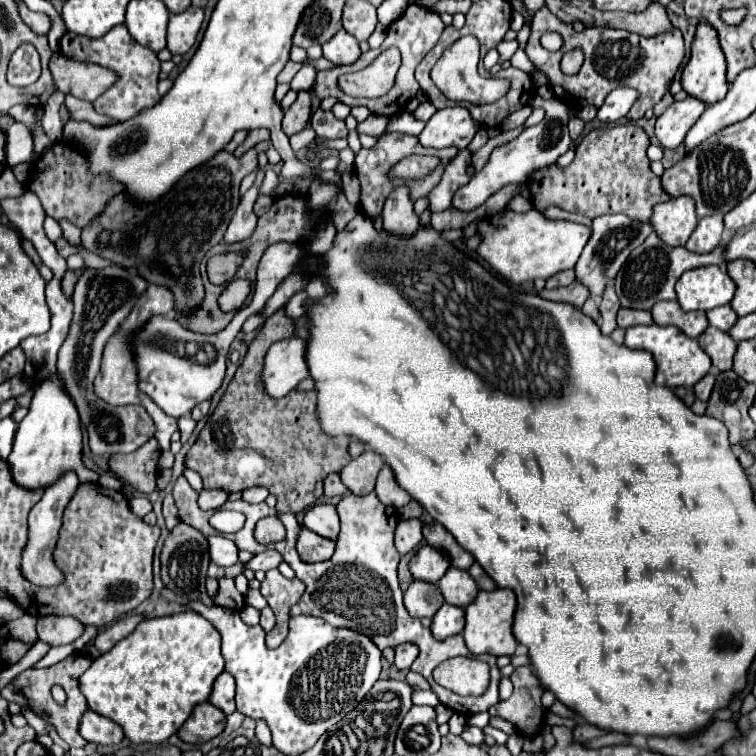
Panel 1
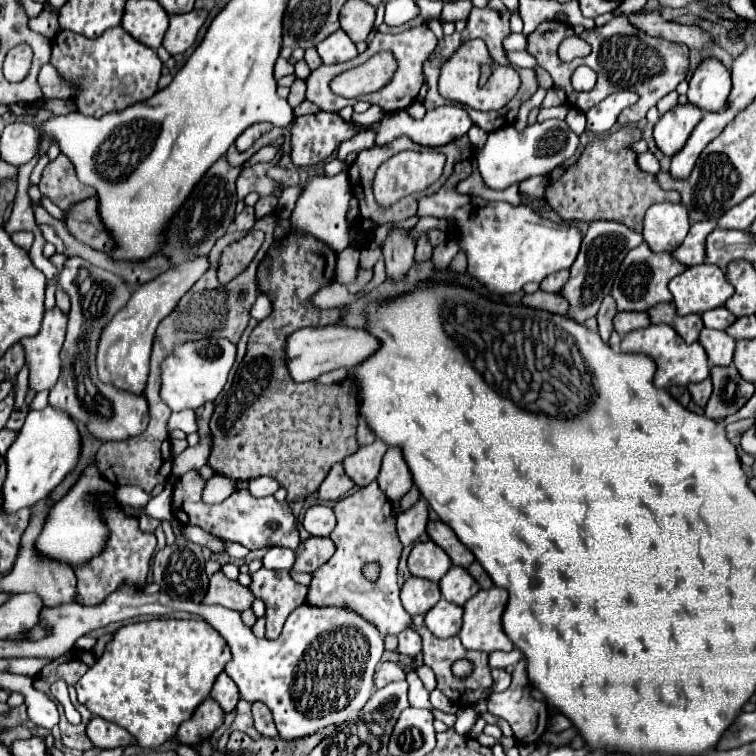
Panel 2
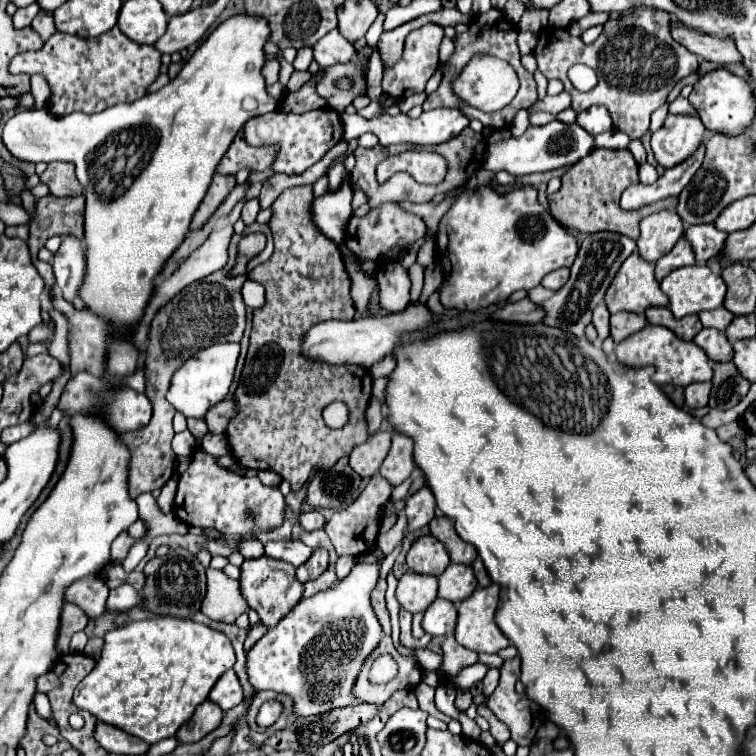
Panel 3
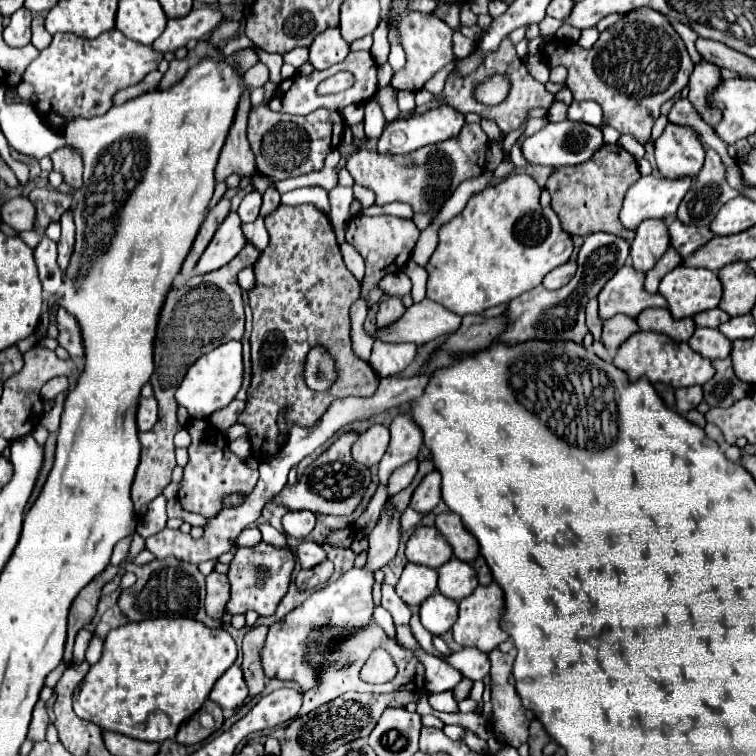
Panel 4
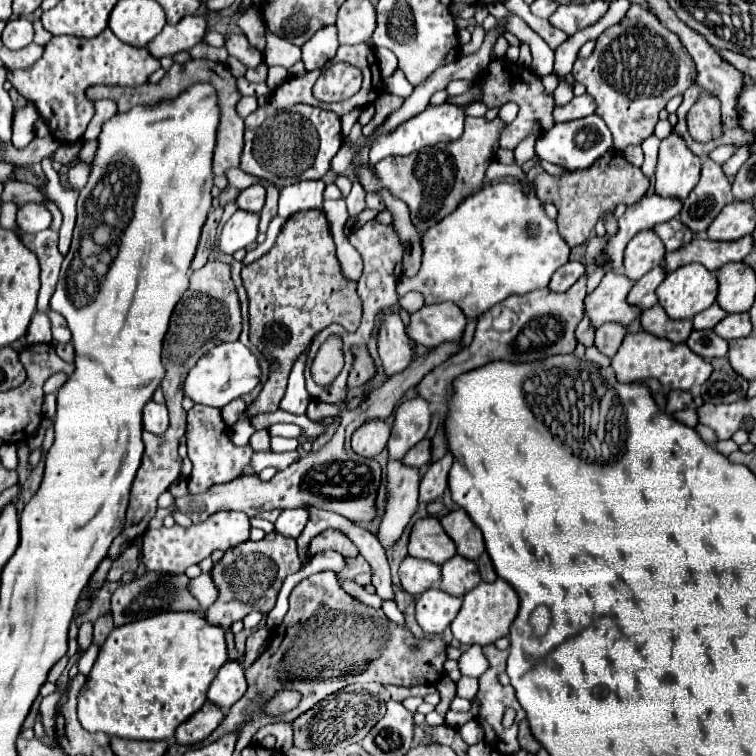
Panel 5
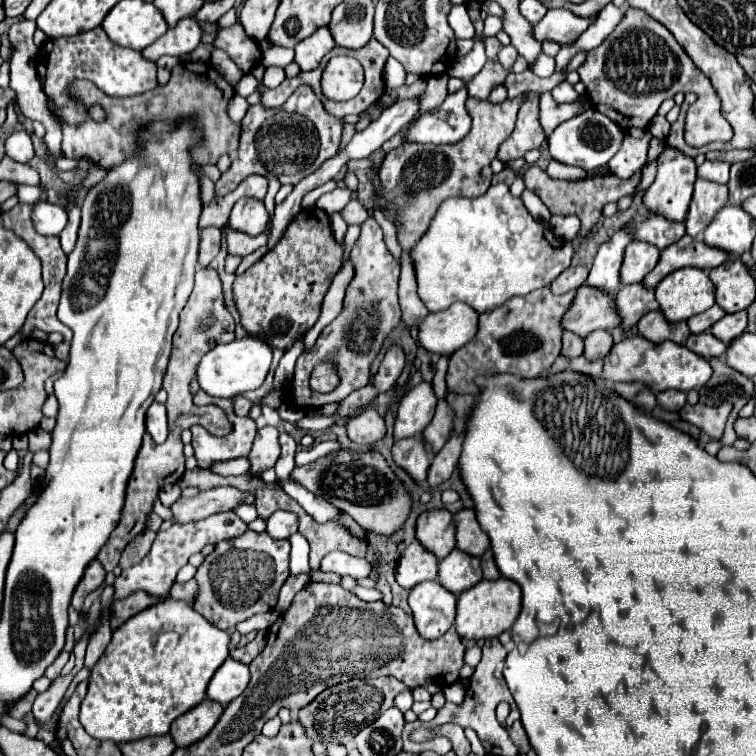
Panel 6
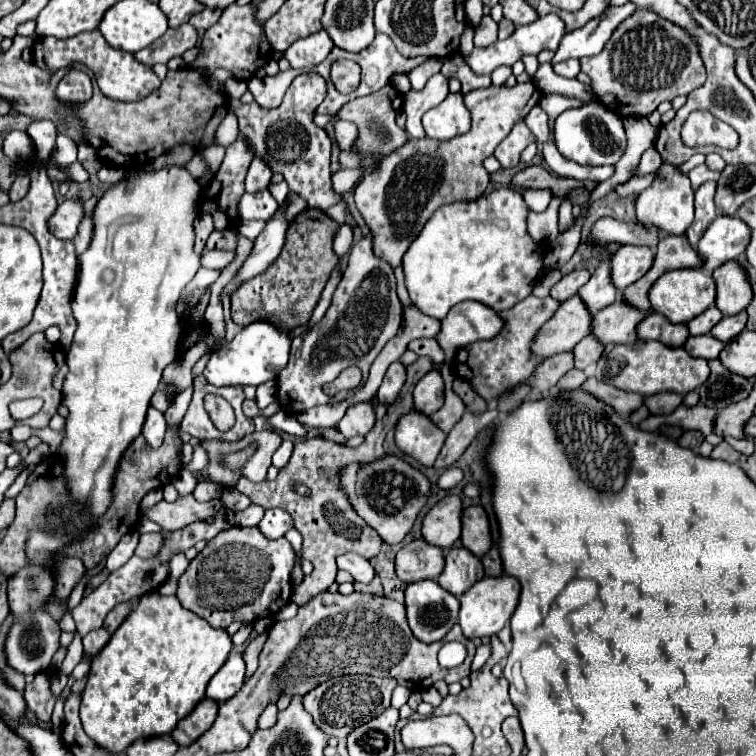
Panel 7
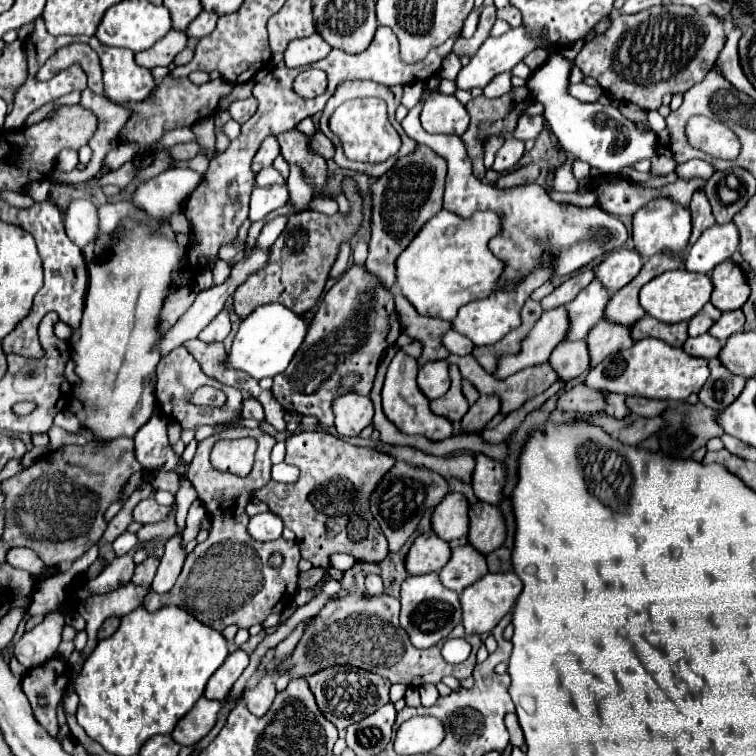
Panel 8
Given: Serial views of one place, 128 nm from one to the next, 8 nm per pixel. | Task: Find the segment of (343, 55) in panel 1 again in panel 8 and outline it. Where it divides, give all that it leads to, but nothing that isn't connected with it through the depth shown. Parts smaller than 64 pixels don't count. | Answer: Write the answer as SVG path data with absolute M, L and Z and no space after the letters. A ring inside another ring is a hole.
M316 32L308 38L292 40L284 52L284 62L288 68L300 68L318 62L320 58L328 56L332 48L322 40L322 36Z

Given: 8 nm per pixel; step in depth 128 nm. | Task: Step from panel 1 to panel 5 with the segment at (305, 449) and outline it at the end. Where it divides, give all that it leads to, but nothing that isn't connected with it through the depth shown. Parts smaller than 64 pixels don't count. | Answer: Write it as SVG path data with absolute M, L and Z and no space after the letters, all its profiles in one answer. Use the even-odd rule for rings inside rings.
M322 210L292 214L272 250L242 268L242 282L250 308L250 342L272 362L268 382L246 410L248 416L256 416L278 410L294 360L320 330L332 322L342 324L346 332L354 332L360 326L362 304L356 296L356 282L344 280L340 272L330 226ZM354 348L352 352L356 352L356 366L352 366L352 372L348 376L348 388L354 388L354 386L368 382L374 374L374 364L372 364L368 350L366 348Z

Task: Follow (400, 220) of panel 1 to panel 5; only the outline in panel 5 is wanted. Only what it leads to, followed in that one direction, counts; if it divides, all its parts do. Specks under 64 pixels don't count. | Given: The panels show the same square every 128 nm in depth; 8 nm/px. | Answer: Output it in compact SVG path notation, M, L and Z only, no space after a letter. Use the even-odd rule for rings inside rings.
M386 312L386 318L378 332L378 354L386 376L402 372L412 362L412 348L406 336L406 328L398 314Z

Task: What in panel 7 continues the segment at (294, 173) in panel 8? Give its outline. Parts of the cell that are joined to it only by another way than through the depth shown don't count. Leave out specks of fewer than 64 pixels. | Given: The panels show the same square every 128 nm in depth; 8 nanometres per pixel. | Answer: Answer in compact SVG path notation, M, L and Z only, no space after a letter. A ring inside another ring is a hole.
M243 220L238 227L238 232L254 241L256 237L262 232L265 228L268 221L262 220Z

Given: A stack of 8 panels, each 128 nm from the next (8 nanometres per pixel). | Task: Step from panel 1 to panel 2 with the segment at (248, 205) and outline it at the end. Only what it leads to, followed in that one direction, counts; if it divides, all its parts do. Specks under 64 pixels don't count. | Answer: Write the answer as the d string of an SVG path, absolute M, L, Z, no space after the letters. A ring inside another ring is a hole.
M246 206L246 208L236 216L236 220L234 220L234 224L236 224L238 230L252 230L254 222L256 222L254 208L248 208L248 206Z

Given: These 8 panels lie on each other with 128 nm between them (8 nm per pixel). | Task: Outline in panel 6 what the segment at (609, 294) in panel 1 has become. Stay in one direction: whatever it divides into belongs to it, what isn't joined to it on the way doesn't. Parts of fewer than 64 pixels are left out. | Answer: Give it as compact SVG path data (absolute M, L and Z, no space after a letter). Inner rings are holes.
M572 332L562 334L562 356L566 358L578 358L584 352L584 340Z

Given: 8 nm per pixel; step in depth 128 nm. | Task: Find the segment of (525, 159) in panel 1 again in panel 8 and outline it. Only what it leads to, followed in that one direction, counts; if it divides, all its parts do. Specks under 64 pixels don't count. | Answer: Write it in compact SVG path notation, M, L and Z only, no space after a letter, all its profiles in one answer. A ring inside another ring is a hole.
M552 54L540 68L536 68L528 78L530 98L544 104L544 118L548 120L560 146L578 160L588 162L600 172L618 174L640 160L652 158L658 150L658 136L652 128L640 130L636 122L628 120L618 108L602 104L586 104L570 96L570 70L572 60Z

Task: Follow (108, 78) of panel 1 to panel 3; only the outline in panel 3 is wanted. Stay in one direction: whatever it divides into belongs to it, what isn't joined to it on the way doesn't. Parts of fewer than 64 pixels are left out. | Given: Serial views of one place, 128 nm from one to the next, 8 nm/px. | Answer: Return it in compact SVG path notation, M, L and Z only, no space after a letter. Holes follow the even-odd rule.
M32 76L30 94L34 96L34 108L44 108L48 102L48 82L42 76Z

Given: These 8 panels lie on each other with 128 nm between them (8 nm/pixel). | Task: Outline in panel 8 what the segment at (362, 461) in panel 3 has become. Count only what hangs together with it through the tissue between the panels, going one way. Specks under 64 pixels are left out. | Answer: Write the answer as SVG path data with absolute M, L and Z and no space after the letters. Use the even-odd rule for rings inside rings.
M348 392L332 402L334 426L340 436L358 436L374 416L374 408L368 396Z

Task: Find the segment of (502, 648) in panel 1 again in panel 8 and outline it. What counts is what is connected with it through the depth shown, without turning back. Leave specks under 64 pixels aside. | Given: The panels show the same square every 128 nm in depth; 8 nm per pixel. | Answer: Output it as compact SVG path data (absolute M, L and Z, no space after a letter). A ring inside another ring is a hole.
M498 572L498 574L486 574L484 578L480 578L476 584L470 584L462 594L460 594L460 602L462 602L462 610L464 610L464 618L462 624L470 634L486 634L492 632L492 628L500 622L500 618L514 606L518 594L522 592L522 582L514 572Z

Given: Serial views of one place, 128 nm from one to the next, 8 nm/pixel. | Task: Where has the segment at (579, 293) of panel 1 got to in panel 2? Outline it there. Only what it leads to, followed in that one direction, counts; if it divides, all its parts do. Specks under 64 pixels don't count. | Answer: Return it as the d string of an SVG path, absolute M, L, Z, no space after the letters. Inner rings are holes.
M538 290L534 294L526 294L522 298L522 306L544 310L544 312L550 312L550 314L564 314L568 310L568 304L564 304L564 300L560 300L560 296L548 294L548 292L542 292L542 290Z

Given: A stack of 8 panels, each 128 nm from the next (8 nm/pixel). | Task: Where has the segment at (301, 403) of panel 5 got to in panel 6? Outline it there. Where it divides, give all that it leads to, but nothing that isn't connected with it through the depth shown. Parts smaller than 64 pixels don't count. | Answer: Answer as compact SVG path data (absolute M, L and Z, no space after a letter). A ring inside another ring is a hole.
M350 262L334 276L334 282L332 282L330 290L326 292L326 298L324 298L324 304L322 304L322 314L320 314L318 322L308 330L306 338L304 338L304 350L310 348L310 344L316 342L318 334L322 332L322 328L324 328L326 324L330 324L330 322L340 314L340 310L342 310L342 300L344 300L344 292L346 292L348 282L352 280L352 276L354 276L354 272L352 272Z

